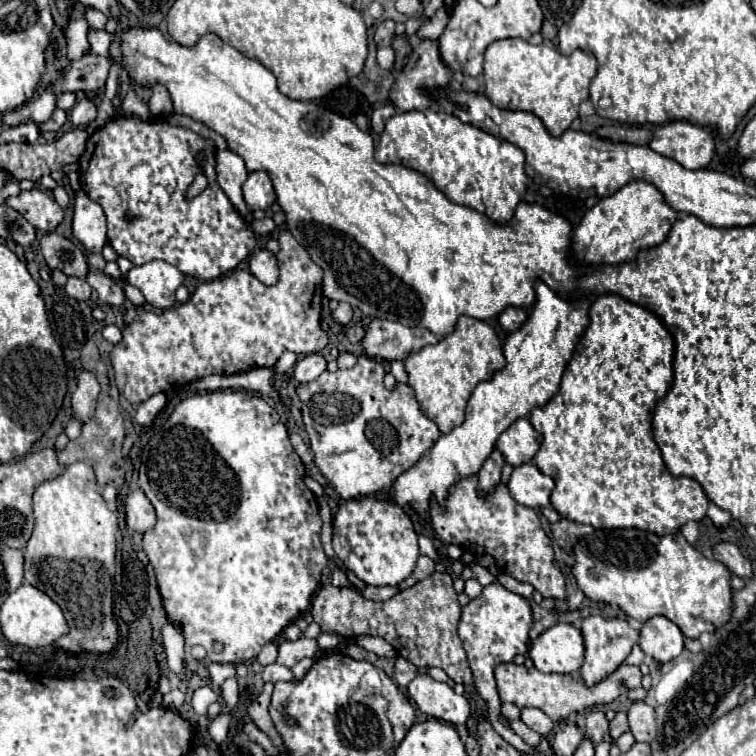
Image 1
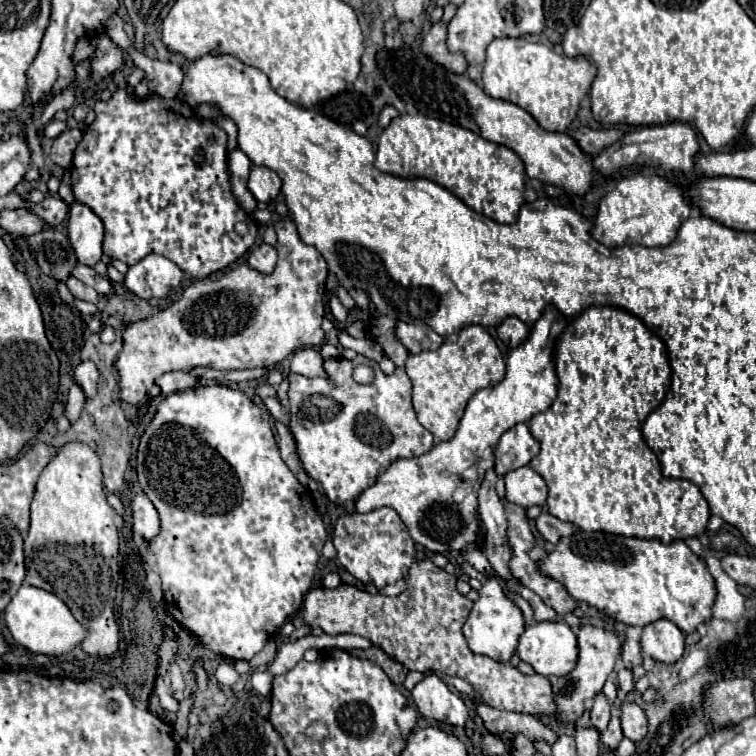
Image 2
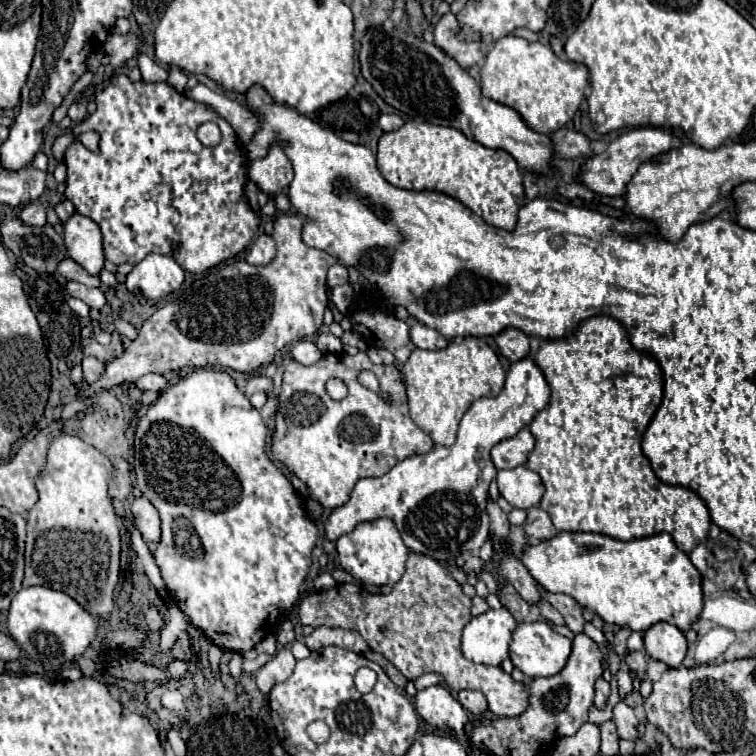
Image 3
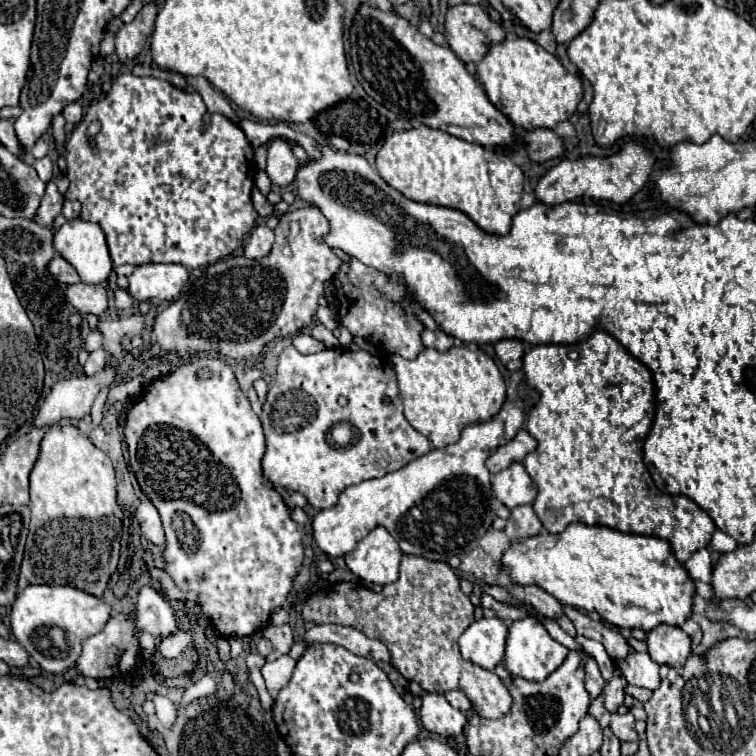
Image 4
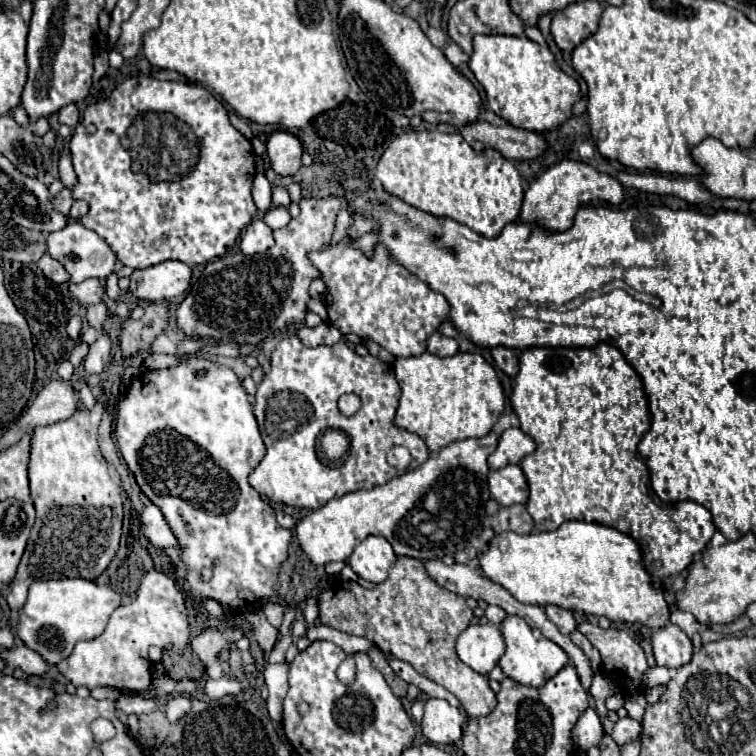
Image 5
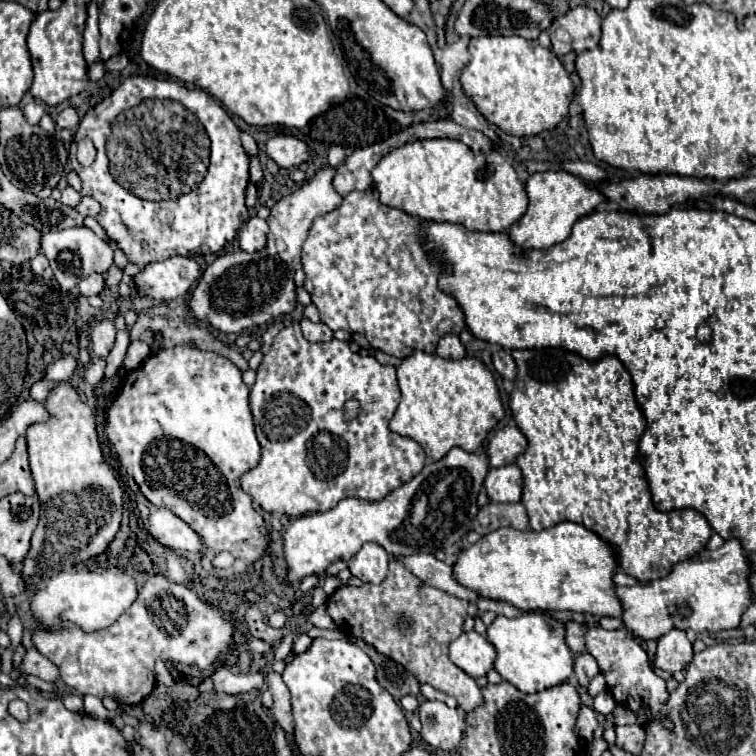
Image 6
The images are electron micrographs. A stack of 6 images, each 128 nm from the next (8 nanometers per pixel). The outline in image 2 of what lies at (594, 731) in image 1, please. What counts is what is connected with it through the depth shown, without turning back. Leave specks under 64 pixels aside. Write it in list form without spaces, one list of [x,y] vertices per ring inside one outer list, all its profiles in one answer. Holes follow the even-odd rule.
[[[598,694],[594,698],[594,706],[590,710],[590,722],[592,722],[592,728],[596,728],[598,732],[604,732],[604,728],[608,726],[608,722],[610,722],[610,704],[608,704],[604,694]]]

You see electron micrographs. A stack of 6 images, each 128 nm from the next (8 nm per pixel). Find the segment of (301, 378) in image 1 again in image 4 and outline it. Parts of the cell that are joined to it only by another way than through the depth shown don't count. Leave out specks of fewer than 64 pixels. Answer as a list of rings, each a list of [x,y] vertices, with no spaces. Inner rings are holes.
[[[308,332],[296,334],[296,336],[294,336],[294,340],[292,340],[292,344],[296,346],[296,350],[298,350],[300,354],[316,354],[316,352],[322,352],[322,350],[326,348],[322,342],[314,340]]]

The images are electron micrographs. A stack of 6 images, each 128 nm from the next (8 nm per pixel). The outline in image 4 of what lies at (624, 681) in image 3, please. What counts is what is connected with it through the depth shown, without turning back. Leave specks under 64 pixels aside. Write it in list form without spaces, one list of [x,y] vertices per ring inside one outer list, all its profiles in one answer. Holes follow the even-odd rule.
[[[616,670],[612,680],[604,688],[604,704],[606,704],[608,712],[616,712],[624,704],[624,696],[626,696],[624,690],[626,690],[626,686],[628,686],[628,682],[626,682],[624,674],[620,670]]]

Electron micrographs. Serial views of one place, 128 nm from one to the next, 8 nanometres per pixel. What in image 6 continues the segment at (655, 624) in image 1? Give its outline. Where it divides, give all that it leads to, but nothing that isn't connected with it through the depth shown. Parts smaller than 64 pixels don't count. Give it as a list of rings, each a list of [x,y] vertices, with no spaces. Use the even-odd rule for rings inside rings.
[[[672,628],[668,634],[658,638],[658,650],[654,664],[666,672],[680,672],[692,662],[692,642],[686,638],[684,630]]]

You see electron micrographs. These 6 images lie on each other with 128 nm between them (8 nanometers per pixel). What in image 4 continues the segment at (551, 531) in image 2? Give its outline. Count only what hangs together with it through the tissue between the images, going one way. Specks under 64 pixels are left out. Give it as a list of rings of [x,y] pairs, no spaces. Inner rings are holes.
[[[518,506],[518,508],[510,510],[508,526],[504,528],[504,532],[506,532],[506,536],[510,536],[510,540],[530,538],[530,536],[536,536],[542,532],[542,522],[534,514],[532,506]]]

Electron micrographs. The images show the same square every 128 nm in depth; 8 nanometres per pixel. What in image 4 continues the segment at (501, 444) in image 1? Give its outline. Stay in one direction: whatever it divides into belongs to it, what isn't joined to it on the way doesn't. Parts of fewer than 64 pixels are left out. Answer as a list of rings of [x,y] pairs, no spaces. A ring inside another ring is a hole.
[[[522,428],[518,430],[518,434],[504,446],[500,446],[488,460],[486,460],[486,466],[492,474],[508,468],[510,464],[514,462],[522,462],[524,456],[528,452],[532,452],[536,448],[536,440]]]

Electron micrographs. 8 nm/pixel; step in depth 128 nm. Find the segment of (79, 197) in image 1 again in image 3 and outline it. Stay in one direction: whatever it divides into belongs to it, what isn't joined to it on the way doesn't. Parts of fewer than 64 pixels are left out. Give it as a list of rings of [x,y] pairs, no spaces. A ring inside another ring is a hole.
[[[74,212],[70,220],[64,224],[64,242],[68,248],[68,256],[86,268],[92,276],[98,276],[104,268],[104,250],[102,236],[98,224]]]

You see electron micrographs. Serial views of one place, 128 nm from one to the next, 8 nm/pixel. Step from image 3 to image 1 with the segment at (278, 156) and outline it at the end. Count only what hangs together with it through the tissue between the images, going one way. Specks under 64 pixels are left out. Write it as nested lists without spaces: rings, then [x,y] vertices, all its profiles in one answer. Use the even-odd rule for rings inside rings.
[[[250,172],[242,190],[244,190],[246,206],[252,212],[254,210],[268,210],[276,200],[272,180],[266,172]]]

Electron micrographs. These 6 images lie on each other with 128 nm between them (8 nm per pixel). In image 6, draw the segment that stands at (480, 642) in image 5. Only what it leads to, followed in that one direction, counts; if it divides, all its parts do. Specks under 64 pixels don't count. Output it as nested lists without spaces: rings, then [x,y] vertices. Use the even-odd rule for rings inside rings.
[[[464,632],[450,644],[450,660],[474,678],[486,676],[494,668],[496,648],[484,634]]]

